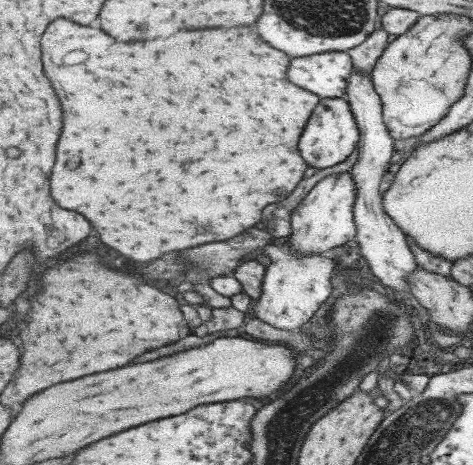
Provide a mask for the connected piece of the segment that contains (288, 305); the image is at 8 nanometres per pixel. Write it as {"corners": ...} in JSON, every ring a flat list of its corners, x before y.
{"corners":[[268,244,258,251,254,251,254,254,247,254,240,261,245,263,255,259,260,252,267,254,271,263,267,266,262,296,252,304,254,321,260,325,266,321,274,327,296,330,304,322,314,318,314,314,322,308,322,304,332,296,332,292,334,292,332,278,339,268,338,262,321,253,314,255,296,253,286,244,281,246,280,244]]}

